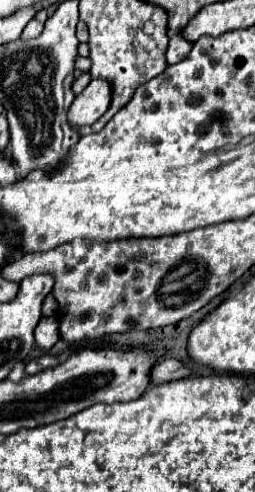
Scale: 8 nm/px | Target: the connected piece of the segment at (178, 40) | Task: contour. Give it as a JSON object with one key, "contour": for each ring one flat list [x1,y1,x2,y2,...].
{"contour":[[174,33,170,37,170,45,168,45,168,51,166,51,166,59,168,63,178,63,184,59,184,55,188,55,192,49,192,43,188,39,184,39,180,33]]}

